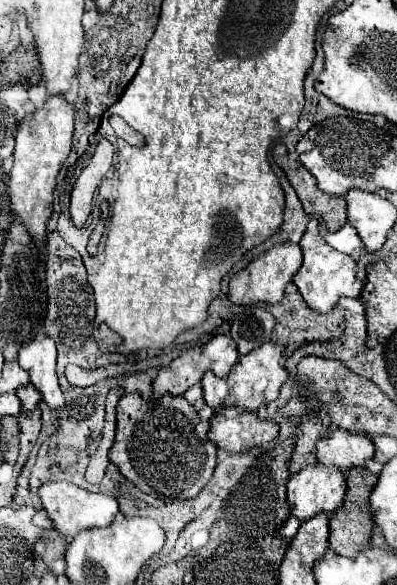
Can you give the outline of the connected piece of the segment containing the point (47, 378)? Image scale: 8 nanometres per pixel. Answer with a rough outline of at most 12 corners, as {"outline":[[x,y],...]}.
{"outline":[[37,336],[19,350],[51,408],[65,404],[55,374],[57,346],[51,336]]}

